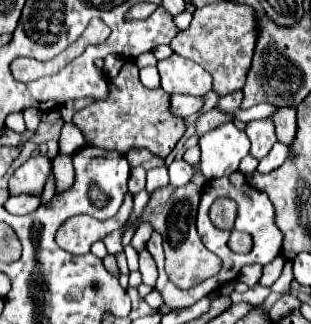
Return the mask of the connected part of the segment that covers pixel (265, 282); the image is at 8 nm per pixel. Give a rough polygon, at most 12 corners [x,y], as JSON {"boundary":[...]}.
{"boundary":[[283,256],[263,266],[259,284],[271,288],[283,270]]}

